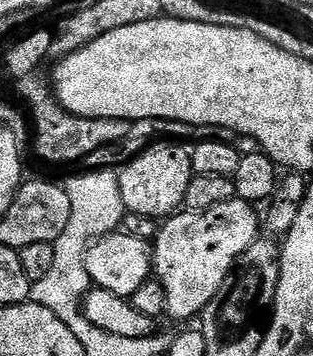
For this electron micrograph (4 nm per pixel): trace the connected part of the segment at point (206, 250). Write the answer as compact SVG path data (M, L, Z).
M232 200L227 203L219 203L219 207L211 207L202 213L190 213L178 211L168 218L158 228L157 236L152 242L153 247L153 272L157 280L163 283L163 291L167 291L167 314L181 323L189 323L196 318L215 299L215 291L223 287L223 279L233 269L234 263L255 243L259 236L257 221L259 225L259 213L248 201Z

